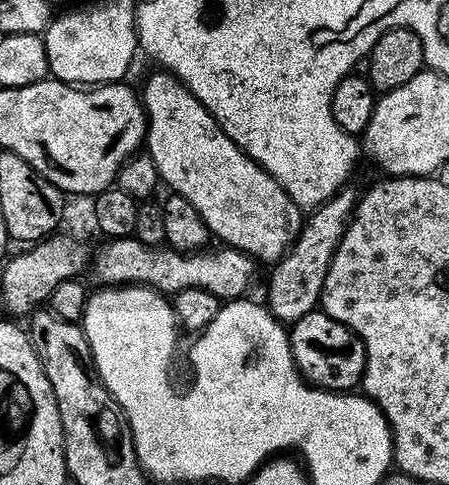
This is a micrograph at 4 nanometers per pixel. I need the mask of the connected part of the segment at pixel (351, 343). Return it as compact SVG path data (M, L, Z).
M315 310L289 325L288 335L294 369L313 388L322 388L325 392L350 392L361 385L366 369L364 342L344 326L344 322L336 322L328 313Z

